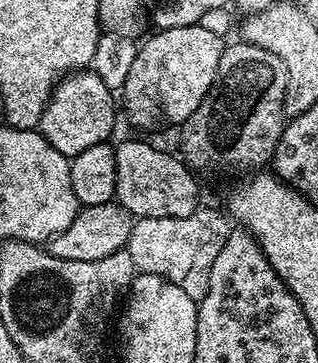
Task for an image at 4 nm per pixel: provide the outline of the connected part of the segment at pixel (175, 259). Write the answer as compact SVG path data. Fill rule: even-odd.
M196 208L184 217L141 217L132 224L125 252L133 259L139 273L152 273L164 277L169 283L181 287L189 299L196 303L205 299L209 291L209 275L213 262L229 232L228 218L215 209Z

